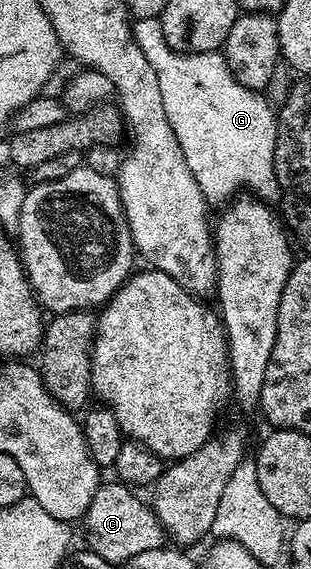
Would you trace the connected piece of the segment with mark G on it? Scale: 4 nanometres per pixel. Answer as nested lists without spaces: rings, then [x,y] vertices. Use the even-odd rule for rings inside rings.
[[[158,17],[135,20],[132,23],[132,35],[158,79],[166,119],[182,149],[186,165],[202,189],[205,199],[216,205],[224,200],[231,200],[238,189],[246,189],[242,191],[250,192],[263,202],[275,202],[279,198],[279,187],[274,173],[277,114],[274,109],[272,111],[264,99],[265,96],[250,91],[239,83],[230,73],[221,52],[203,51],[202,54],[190,54],[174,50],[161,31]]]

